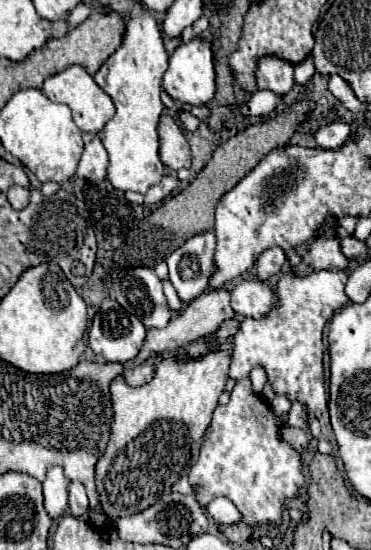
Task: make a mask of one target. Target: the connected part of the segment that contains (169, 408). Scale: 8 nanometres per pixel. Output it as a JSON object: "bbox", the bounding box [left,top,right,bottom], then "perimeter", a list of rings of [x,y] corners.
{"bbox":[96,319,238,521],"perimeter":[[[230,319],[218,333],[214,333],[220,343],[218,351],[186,363],[174,359],[158,363],[154,379],[144,387],[128,387],[122,377],[116,377],[110,383],[110,439],[96,463],[96,491],[102,511],[112,521],[136,515],[172,491],[192,493],[186,473],[190,473],[190,465],[198,459],[202,433],[212,419],[220,393],[224,391],[236,327],[238,319]]]}

